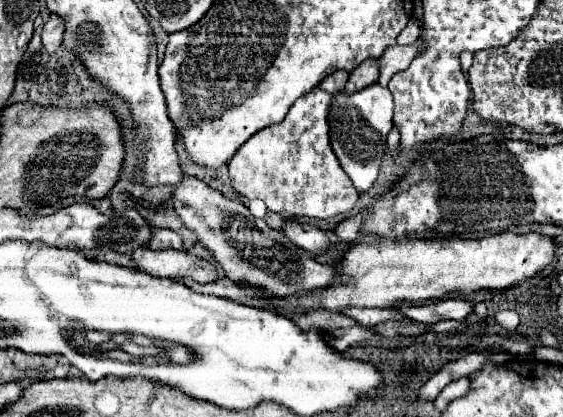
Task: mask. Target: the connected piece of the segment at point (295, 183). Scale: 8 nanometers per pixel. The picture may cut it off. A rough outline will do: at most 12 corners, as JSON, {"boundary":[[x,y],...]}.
{"boundary":[[305,94],[229,162],[271,212],[333,218],[357,190],[329,142],[333,96]]}

